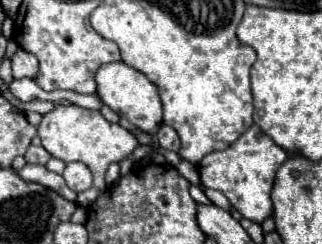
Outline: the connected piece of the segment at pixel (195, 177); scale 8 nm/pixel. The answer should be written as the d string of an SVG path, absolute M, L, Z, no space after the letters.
M181 161L181 163L177 165L177 171L179 171L179 173L181 173L189 183L199 185L199 187L203 189L201 177L199 177L199 173L197 173L197 169L195 169L195 165L193 165L193 163L189 163L189 161Z

